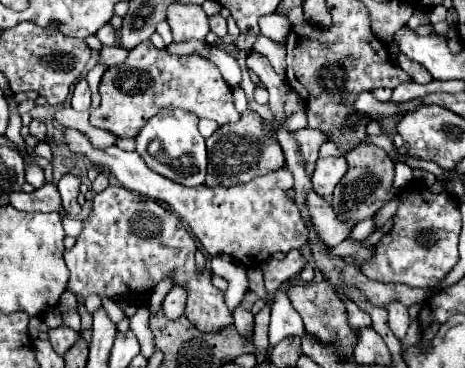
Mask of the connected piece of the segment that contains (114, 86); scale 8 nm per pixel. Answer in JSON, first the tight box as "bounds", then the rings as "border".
{"bounds":[90,41,240,139],"border":[[[150,41],[132,49],[122,65],[106,69],[100,81],[100,97],[100,107],[90,111],[90,123],[120,139],[136,137],[144,121],[154,117],[158,109],[184,109],[198,117],[212,119],[218,125],[240,119],[232,103],[232,91],[214,63],[198,55],[170,55],[166,49],[156,49]]]}

